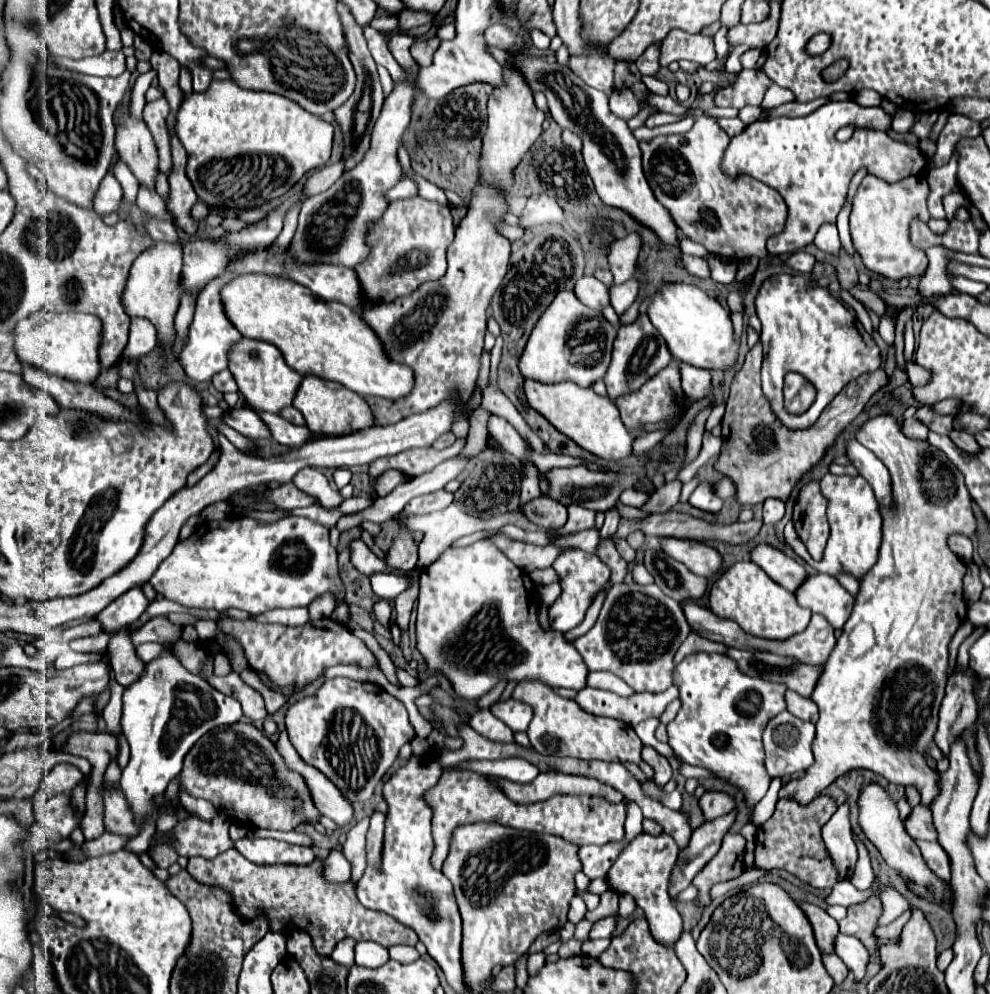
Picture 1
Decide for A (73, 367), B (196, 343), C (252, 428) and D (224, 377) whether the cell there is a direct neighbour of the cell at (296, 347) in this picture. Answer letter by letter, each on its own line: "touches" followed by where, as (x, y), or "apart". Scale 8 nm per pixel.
A: apart
B: touches (227, 312)
C: apart
D: apart

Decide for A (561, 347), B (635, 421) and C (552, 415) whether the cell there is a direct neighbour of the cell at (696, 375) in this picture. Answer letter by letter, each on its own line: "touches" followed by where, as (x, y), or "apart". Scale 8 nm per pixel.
A: apart
B: touches (682, 386)
C: apart

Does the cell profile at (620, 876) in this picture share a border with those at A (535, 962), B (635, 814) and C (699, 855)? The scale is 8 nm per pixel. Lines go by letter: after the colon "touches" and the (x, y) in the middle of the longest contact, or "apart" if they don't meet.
A: apart
B: touches (634, 836)
C: touches (670, 875)

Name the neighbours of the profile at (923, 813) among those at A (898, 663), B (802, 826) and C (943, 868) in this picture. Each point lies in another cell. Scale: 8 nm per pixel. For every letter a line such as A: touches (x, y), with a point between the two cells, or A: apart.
A: touches (925, 805)
B: apart
C: touches (926, 840)

